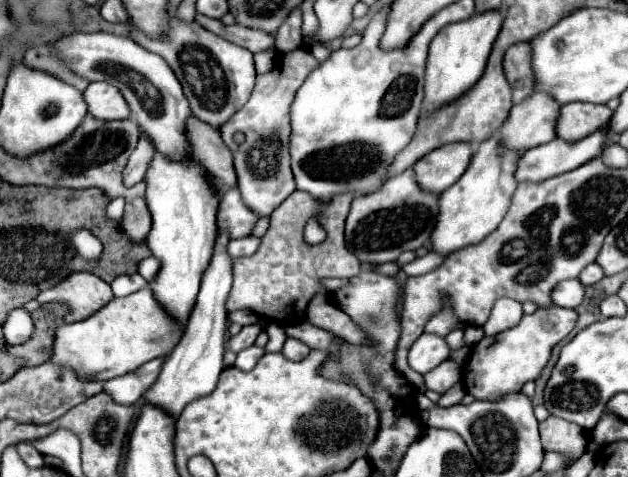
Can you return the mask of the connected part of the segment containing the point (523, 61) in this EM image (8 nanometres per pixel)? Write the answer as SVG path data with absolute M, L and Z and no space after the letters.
M517 43L507 49L503 61L505 77L513 89L513 103L521 103L535 91L535 73L531 65L531 45Z

